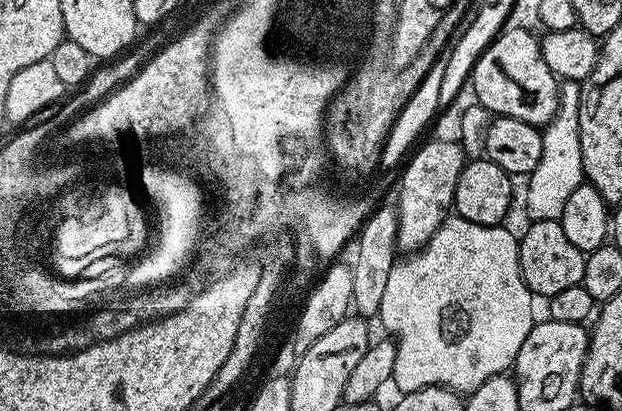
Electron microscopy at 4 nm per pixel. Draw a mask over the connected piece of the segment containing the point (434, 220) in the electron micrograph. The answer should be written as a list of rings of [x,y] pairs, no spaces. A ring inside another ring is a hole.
[[[434,138],[424,148],[416,147],[415,157],[406,161],[397,183],[399,190],[399,242],[398,247],[415,250],[427,243],[429,237],[437,234],[443,221],[447,219],[455,202],[457,178],[461,178],[461,170],[465,163],[462,143],[443,142]]]

